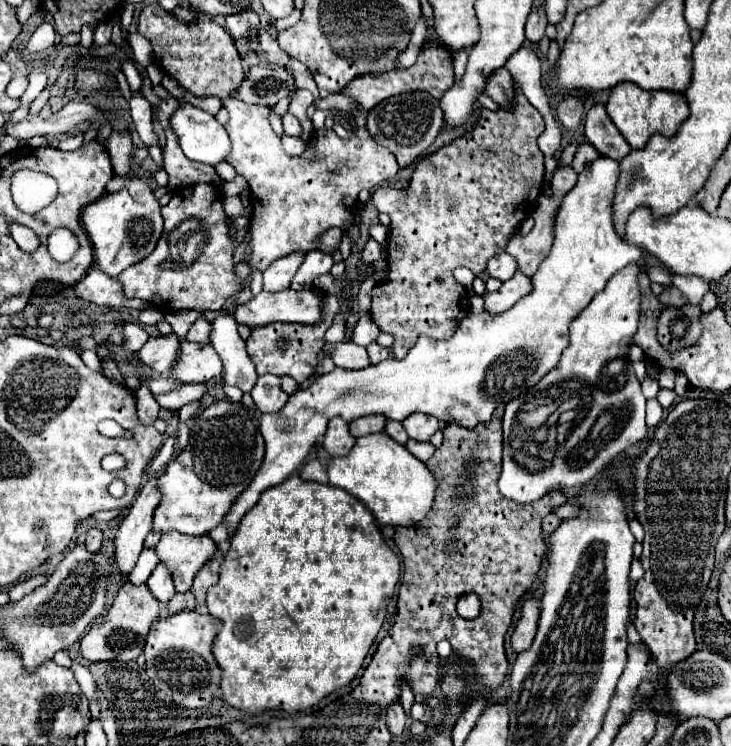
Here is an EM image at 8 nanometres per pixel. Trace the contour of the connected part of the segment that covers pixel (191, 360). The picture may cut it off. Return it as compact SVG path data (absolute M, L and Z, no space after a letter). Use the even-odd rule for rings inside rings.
M183 341L177 363L171 369L171 377L179 383L205 383L221 373L219 355L211 345Z

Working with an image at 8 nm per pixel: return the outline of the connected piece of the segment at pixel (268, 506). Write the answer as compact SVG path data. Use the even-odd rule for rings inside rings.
M291 475L287 481L281 485L275 485L267 491L261 493L257 505L247 511L247 515L241 519L239 527L231 535L231 547L225 553L225 559L221 563L221 573L219 573L219 583L213 585L207 591L207 609L213 617L221 619L223 627L217 633L213 641L213 657L221 667L221 699L239 711L245 711L249 715L261 715L263 711L287 711L287 713L297 713L305 711L313 705L317 705L321 699L331 695L333 691L349 685L357 675L359 669L363 667L363 661L383 625L387 605L395 593L395 585L399 581L399 559L397 555L385 545L383 535L373 519L373 515L367 511L367 507L349 495L343 489L331 487L331 485L321 485L321 483L309 483L303 481L299 475Z

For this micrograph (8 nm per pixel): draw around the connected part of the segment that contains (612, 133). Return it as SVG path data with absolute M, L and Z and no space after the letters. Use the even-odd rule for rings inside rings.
M593 105L585 117L585 137L603 157L621 161L629 151L629 143L623 139L619 129L611 125L603 105Z

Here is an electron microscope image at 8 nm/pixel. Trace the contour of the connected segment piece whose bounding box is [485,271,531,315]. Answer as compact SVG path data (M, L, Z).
M517 271L515 277L505 281L499 291L485 293L485 311L499 315L499 313L511 309L529 291L531 291L531 279L525 277L521 271Z

